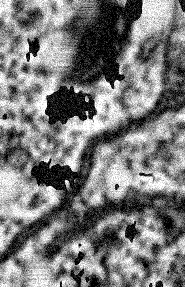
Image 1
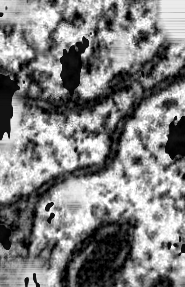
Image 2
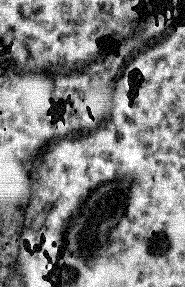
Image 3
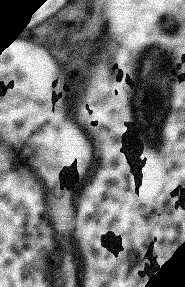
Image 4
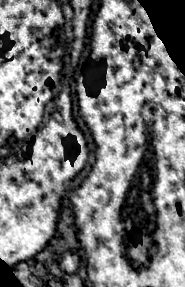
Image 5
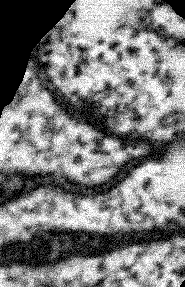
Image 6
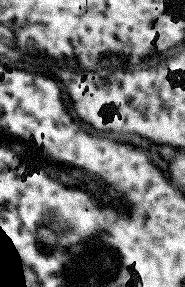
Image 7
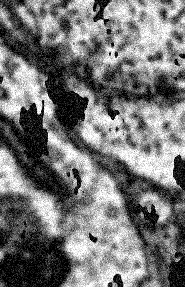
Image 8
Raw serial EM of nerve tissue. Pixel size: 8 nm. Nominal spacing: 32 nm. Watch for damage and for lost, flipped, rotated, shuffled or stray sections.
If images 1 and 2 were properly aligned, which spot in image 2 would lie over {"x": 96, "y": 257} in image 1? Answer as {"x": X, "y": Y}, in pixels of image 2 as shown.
{"x": 107, "y": 48}

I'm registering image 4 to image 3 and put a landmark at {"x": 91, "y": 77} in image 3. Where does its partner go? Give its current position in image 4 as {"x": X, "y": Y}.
{"x": 53, "y": 187}

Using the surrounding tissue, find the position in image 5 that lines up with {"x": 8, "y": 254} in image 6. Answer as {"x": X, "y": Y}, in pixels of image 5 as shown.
{"x": 136, "y": 254}

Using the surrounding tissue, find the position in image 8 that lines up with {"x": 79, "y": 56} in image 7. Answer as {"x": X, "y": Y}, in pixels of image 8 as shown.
{"x": 91, "y": 65}

